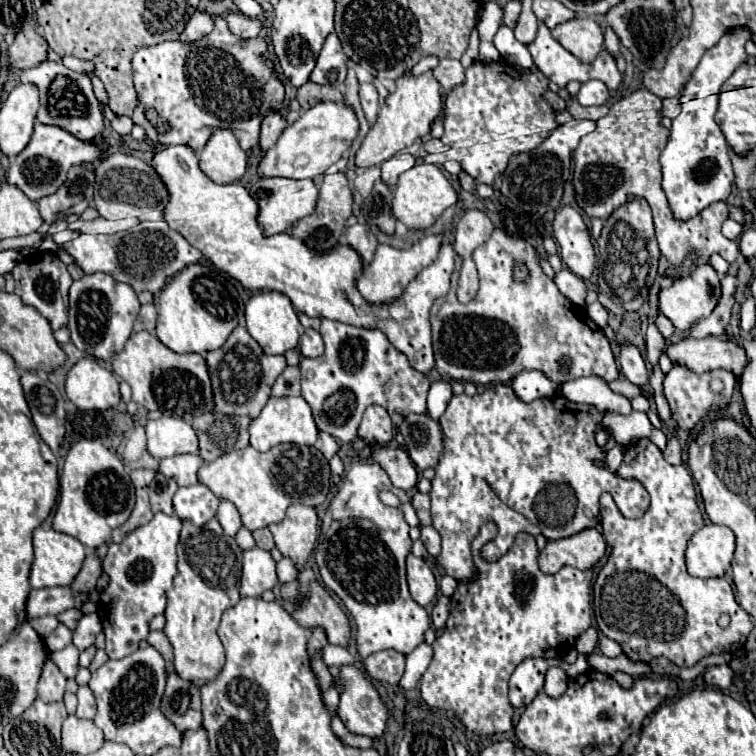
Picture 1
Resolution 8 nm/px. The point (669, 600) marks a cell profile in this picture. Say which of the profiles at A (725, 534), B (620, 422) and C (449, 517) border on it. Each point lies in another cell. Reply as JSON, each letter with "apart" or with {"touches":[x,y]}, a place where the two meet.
{"A":{"touches":[685,564]},"B":{"touches":[645,439]},"C":{"touches":[598,506]}}

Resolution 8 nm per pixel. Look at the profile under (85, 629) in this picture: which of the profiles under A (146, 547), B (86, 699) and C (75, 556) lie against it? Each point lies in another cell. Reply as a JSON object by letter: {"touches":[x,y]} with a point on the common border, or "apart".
{"A":{"touches":[101,620]},"B":"apart","C":"apart"}

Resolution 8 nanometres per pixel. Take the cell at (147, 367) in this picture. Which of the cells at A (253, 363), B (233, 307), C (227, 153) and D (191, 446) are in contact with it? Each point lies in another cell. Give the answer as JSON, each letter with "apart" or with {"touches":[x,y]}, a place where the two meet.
{"A":{"touches":[211,383]},"B":{"touches":[173,350]},"C":"apart","D":{"touches":[177,417]}}

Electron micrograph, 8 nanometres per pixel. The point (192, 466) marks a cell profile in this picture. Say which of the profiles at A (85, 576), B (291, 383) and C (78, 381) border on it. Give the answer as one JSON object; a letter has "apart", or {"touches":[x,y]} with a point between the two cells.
{"A":"apart","B":"apart","C":"apart"}

